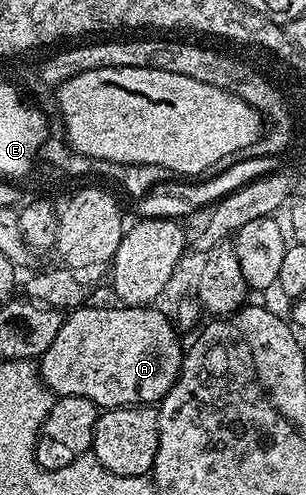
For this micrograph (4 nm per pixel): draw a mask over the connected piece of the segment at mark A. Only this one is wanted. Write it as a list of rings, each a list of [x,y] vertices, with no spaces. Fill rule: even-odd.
[[[154,305],[90,306],[71,310],[62,320],[56,341],[41,355],[40,370],[47,387],[58,397],[88,397],[99,409],[161,404],[182,372],[184,343],[178,340],[179,328]]]

